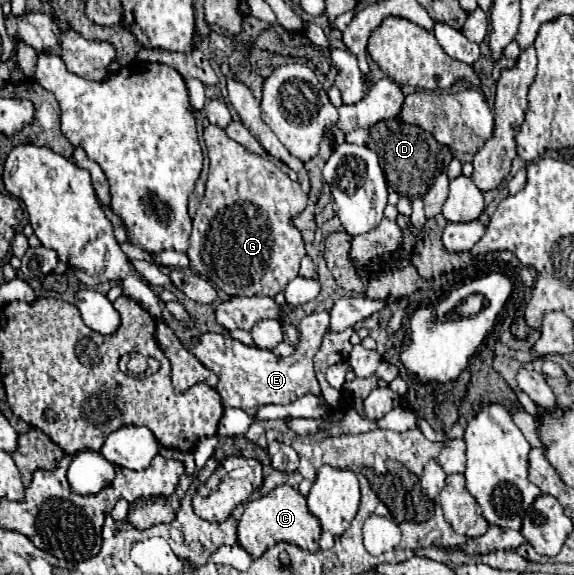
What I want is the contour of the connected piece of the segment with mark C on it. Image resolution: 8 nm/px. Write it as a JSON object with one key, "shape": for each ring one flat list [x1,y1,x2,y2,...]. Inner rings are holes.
{"shape":[[288,484,276,486,266,496,250,500,238,520,238,542,252,558,262,556,262,552,276,542,292,542,304,550,314,552,318,550,320,532,320,520,308,510,306,498]]}

